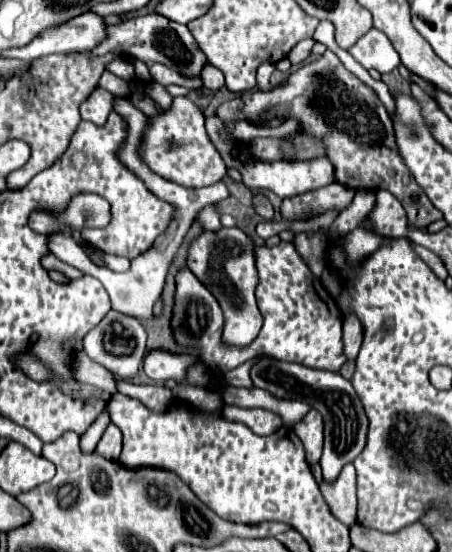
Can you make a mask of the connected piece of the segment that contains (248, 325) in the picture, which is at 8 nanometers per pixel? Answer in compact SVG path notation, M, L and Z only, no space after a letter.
M220 229L220 233L202 233L188 251L188 267L198 277L198 281L216 297L224 315L224 329L222 329L222 343L234 347L248 347L262 329L262 315L256 303L256 285L258 285L258 269L256 257L242 257L242 229Z

